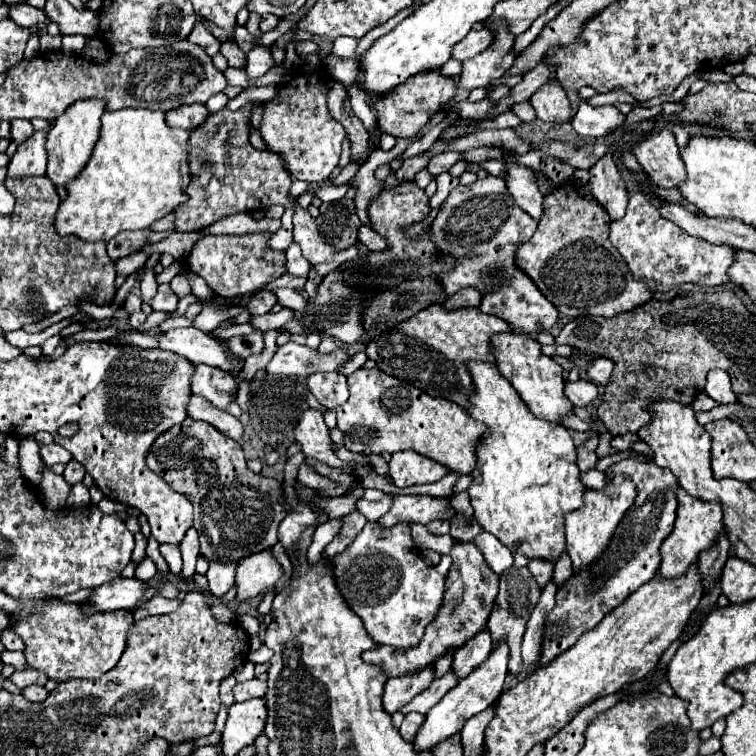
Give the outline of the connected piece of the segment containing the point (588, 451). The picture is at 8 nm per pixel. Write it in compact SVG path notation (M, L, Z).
M592 436L592 438L588 438L582 446L576 448L576 456L578 456L578 458L576 458L576 464L578 464L578 468L580 468L582 472L594 468L594 462L598 460L596 454L594 454L596 446L598 446L598 436Z

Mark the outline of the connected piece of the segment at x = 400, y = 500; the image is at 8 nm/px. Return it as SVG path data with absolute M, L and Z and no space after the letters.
M392 496L392 508L378 522L382 526L394 526L398 522L410 524L430 524L432 520L452 518L452 510L448 508L448 498L434 496Z

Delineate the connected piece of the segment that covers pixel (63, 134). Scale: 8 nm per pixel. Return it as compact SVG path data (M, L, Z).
M78 100L76 104L72 104L72 108L68 108L68 112L64 112L64 116L60 116L60 120L54 122L46 142L46 150L48 150L46 176L54 184L66 186L86 166L100 134L102 112L104 112L104 100Z

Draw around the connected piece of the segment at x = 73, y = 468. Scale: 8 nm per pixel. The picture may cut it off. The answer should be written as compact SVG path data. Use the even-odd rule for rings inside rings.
M72 460L70 464L66 464L64 478L66 478L66 482L68 482L70 486L72 486L72 484L76 484L76 482L80 482L80 480L84 478L84 474L86 474L84 466L82 466L82 464L78 464L76 460Z

